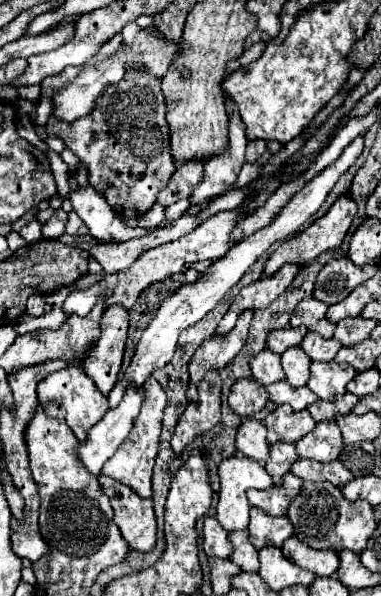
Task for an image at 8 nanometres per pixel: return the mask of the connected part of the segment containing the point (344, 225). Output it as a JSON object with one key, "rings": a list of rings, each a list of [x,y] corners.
{"rings":[[[346,195],[338,197],[338,201],[330,207],[330,211],[328,211],[324,217],[316,219],[316,221],[314,221],[310,227],[306,227],[302,233],[296,233],[290,241],[282,243],[282,245],[270,255],[270,259],[266,261],[266,267],[264,267],[264,275],[266,275],[266,277],[272,277],[284,263],[304,265],[304,263],[314,261],[314,259],[316,259],[320,253],[324,253],[324,251],[338,249],[338,247],[342,245],[342,241],[344,241],[346,231],[350,229],[350,223],[352,223],[352,217],[354,217],[354,215],[356,215],[356,203],[350,201],[350,197],[346,197]]]}

